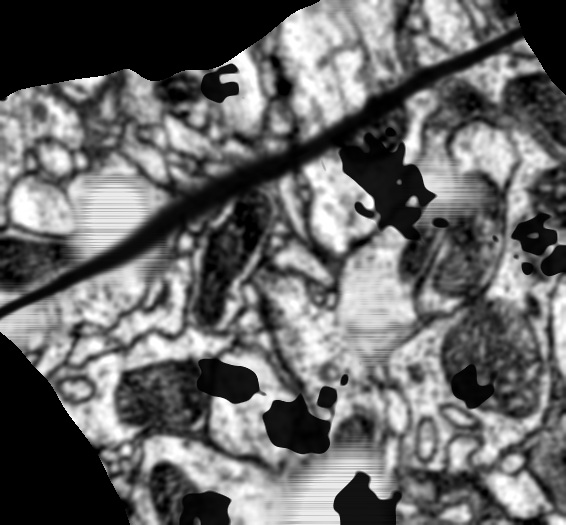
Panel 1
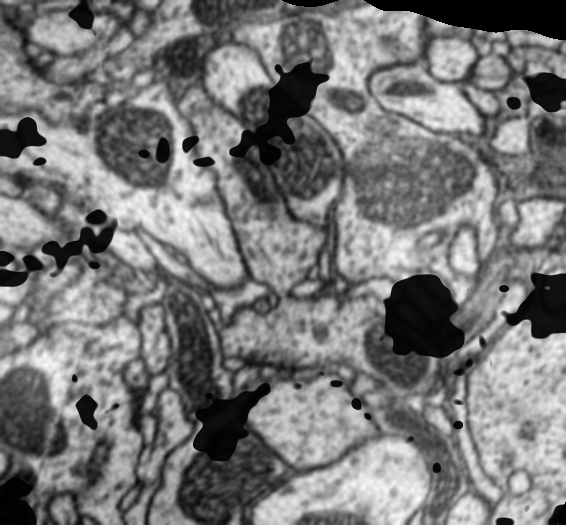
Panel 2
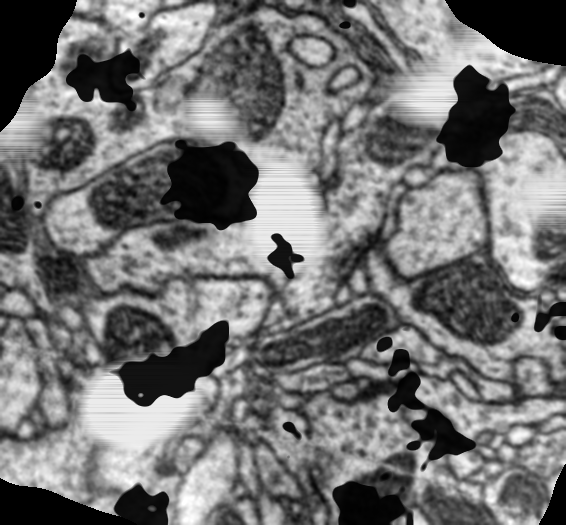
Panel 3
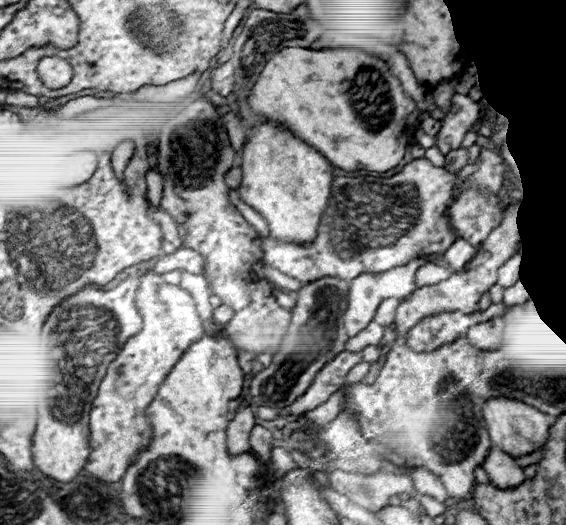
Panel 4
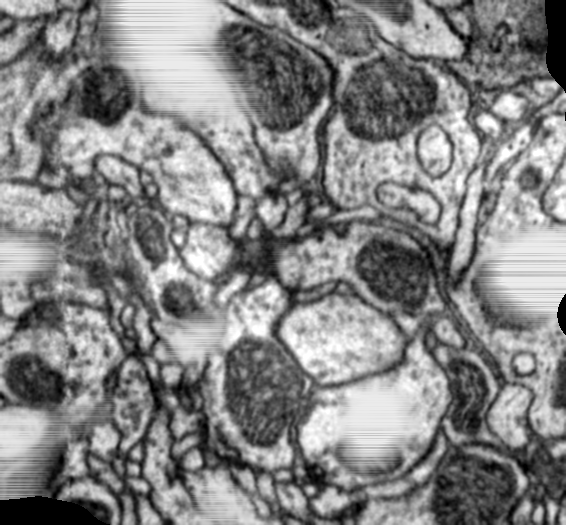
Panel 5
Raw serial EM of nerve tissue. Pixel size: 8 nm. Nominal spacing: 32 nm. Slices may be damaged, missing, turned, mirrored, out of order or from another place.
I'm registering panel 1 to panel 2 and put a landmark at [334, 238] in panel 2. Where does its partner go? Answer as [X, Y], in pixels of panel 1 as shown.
[411, 337]

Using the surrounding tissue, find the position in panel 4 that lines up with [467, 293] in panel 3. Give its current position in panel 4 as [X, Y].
[363, 210]

